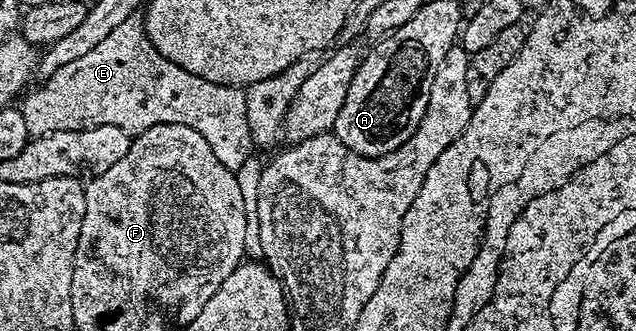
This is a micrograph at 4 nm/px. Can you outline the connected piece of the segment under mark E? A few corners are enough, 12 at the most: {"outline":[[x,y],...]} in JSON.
{"outline":[[122,21],[23,96],[23,130],[186,125],[233,173],[244,91]]}

